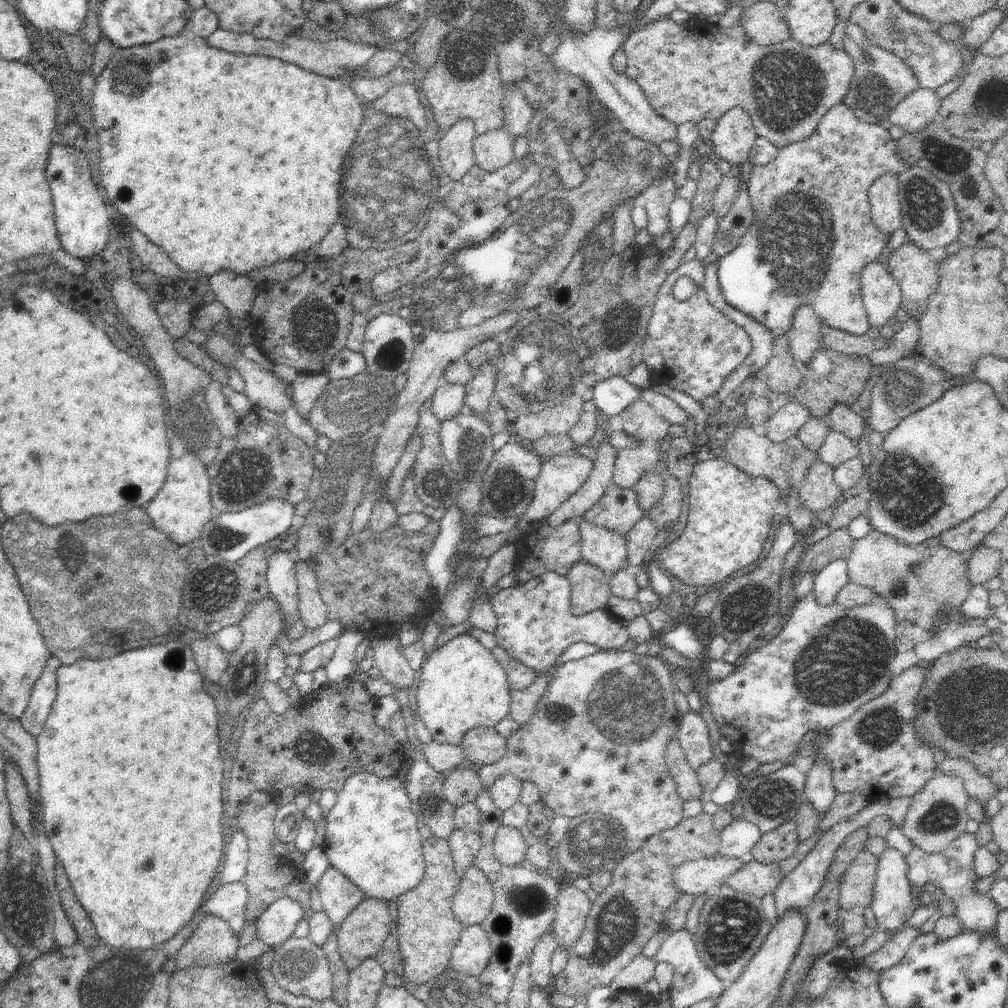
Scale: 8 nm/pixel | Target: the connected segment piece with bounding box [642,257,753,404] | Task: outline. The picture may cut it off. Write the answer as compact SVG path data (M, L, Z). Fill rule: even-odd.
M696 257L689 261L681 262L667 277L664 284L660 287L657 301L655 302L649 325L647 326L647 335L642 349L642 360L648 368L658 372L660 378L666 380L656 380L658 384L667 384L674 389L686 392L702 404L705 398L716 395L737 368L750 357L753 351L753 342L746 331L738 326L733 320L730 320L725 314L722 314L715 306L712 306L707 299L706 291L701 287L705 279L705 265L703 261ZM680 276L689 276L696 284L700 284L697 291L686 301L678 301L672 295L672 286Z

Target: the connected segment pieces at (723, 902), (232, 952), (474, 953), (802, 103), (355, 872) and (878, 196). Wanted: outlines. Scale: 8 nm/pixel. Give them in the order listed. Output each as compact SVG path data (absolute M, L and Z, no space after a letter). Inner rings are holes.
M724 884L712 891L699 912L693 941L705 965L722 981L733 984L766 940L773 925L766 918L762 899L741 893Z
M205 915L198 923L197 929L194 930L194 934L189 938L189 941L180 949L175 964L176 970L226 964L236 957L238 948L238 935L231 931L230 925L222 917Z
M481 925L466 927L452 949L450 968L469 977L479 977L489 963L491 946Z
M669 16L634 29L621 48L627 56L625 73L638 83L658 116L678 127L705 118L718 120L731 108L742 107L750 115L757 136L767 138L778 148L808 138L826 112L846 98L855 71L852 57L828 42L809 47L790 38L777 45L761 45L750 40L744 28L736 24L710 29L701 24L677 25Z
M404 751L402 759L400 761L399 773L395 777L391 777L390 780L386 780L386 777L374 776L372 773L354 773L342 786L342 790L339 790L337 793L337 800L334 807L331 809L326 820L326 834L324 836L324 842L322 844L324 852L328 857L328 862L332 867L337 868L347 879L350 879L354 885L356 885L365 896L366 899L374 897L375 899L380 899L381 901L390 902L390 900L396 900L400 894L412 890L414 886L420 884L422 876L424 876L425 862L422 858L422 840L420 840L420 831L418 831L418 826L420 826L421 821L418 818L416 812L413 810L411 800L406 792L406 778L410 766L412 766L411 754L408 751Z
M882 173L869 188L873 223L887 235L902 224L899 190L899 175L896 173Z

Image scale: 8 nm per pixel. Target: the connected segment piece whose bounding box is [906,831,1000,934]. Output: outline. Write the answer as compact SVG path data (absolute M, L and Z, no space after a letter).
M966 831L939 853L925 853L920 847L913 845L911 853L906 857L909 866L908 876L912 888L920 890L921 895L922 888L926 888L926 884L932 884L927 888L936 888L936 892L940 888L940 892L946 894L946 899L955 902L954 915L962 921L961 931L988 931L996 934L995 926L1000 910L988 894L978 895L976 890L977 880L980 878L974 871L974 854L978 848L976 835Z

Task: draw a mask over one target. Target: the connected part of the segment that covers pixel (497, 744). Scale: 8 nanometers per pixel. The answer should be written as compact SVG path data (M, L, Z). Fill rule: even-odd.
M476 727L464 735L461 746L466 759L483 767L504 758L507 740L495 728Z

